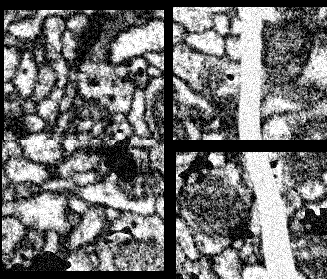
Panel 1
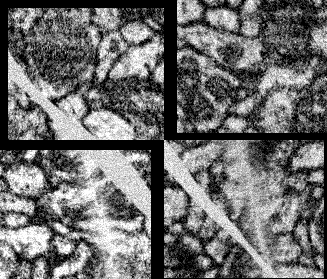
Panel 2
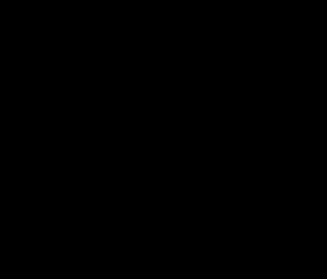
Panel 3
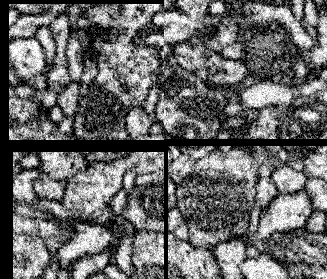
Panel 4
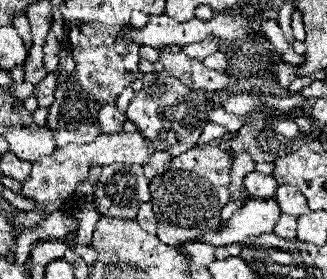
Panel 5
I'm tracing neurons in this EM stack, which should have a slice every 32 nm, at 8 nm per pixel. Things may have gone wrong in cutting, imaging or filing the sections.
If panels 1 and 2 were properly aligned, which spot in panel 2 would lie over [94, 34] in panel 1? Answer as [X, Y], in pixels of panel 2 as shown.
[271, 148]

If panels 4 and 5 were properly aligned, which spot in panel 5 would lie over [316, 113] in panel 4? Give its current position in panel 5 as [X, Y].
[296, 126]

